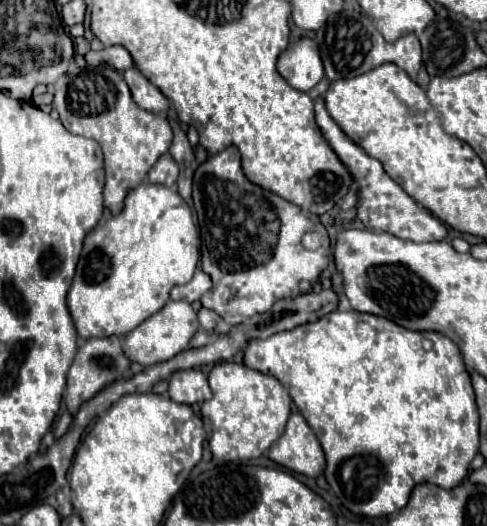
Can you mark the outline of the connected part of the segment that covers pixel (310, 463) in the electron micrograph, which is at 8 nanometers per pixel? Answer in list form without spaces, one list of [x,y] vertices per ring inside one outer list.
[[[300,413],[290,415],[284,435],[272,443],[268,457],[294,473],[308,477],[318,477],[326,469],[326,457],[318,437]]]

